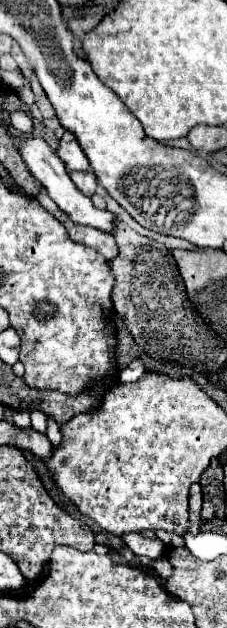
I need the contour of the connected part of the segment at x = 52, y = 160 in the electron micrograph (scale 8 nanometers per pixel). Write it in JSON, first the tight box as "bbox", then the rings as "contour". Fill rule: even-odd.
{"bbox":[16,138,116,234],"contour":[[[26,138],[26,140],[16,140],[18,144],[18,150],[28,166],[28,170],[32,172],[34,178],[38,178],[38,182],[46,188],[48,196],[76,222],[76,224],[82,224],[82,226],[90,226],[90,228],[98,228],[102,232],[108,232],[112,234],[114,228],[116,228],[116,216],[108,210],[98,210],[94,208],[92,200],[86,198],[76,186],[74,182],[70,180],[68,176],[68,170],[64,170],[64,162],[56,156],[54,150],[50,150],[50,146],[42,140],[42,138]]]}

